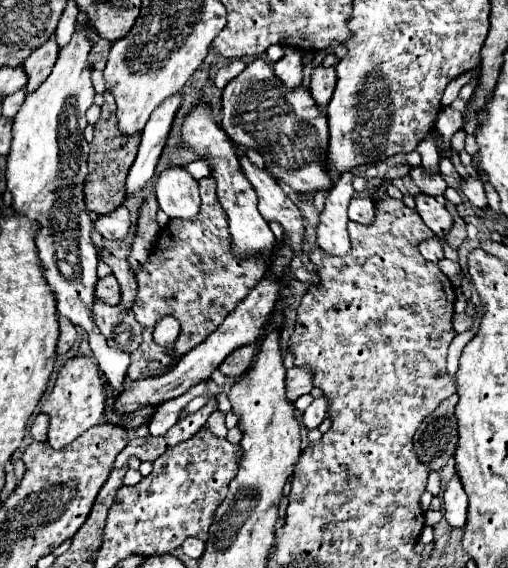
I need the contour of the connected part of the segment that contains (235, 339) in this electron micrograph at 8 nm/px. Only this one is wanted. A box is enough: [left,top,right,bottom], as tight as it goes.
[104,274,280,424]

